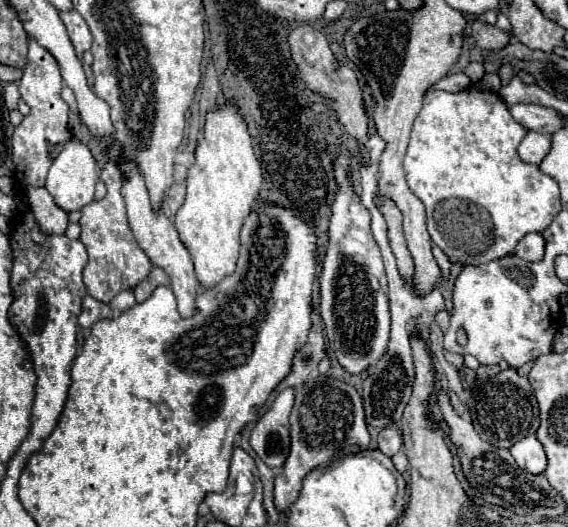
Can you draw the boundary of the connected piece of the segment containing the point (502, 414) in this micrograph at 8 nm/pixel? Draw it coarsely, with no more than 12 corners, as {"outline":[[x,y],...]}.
{"outline":[[507,367],[471,391],[479,437],[509,449],[539,427],[527,377]]}

